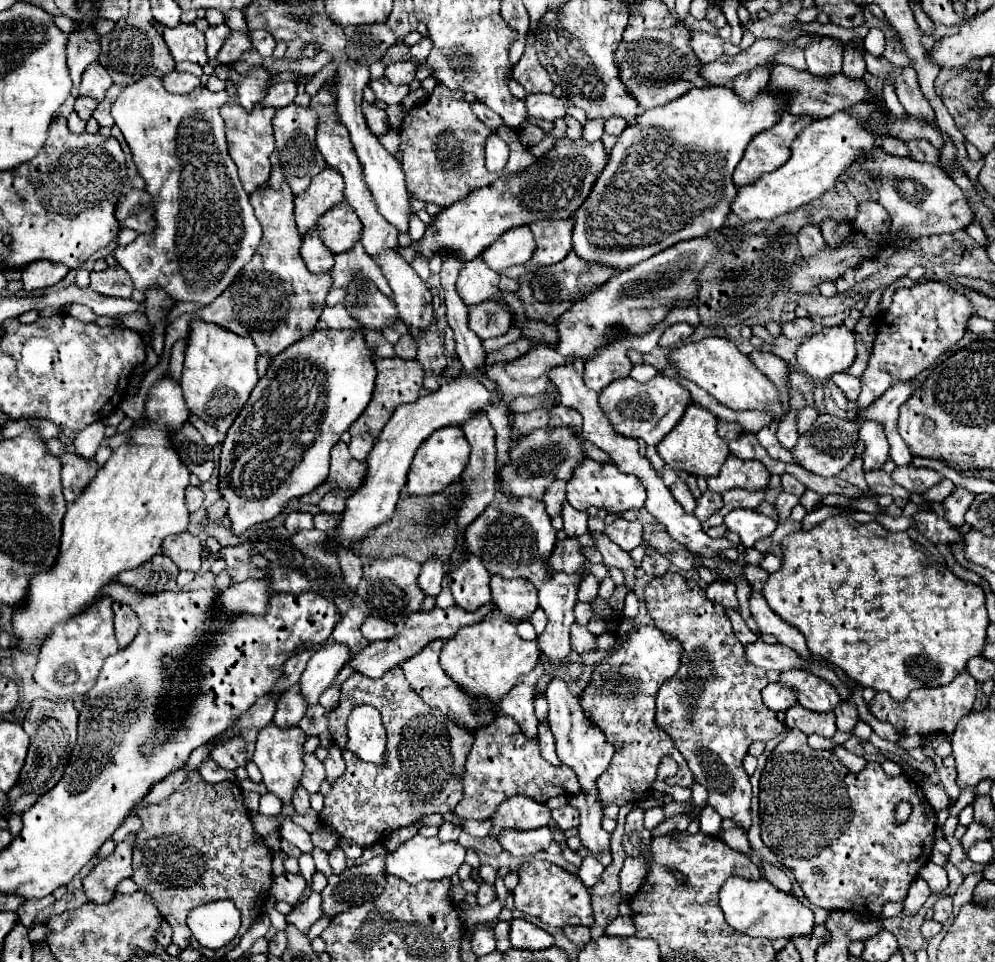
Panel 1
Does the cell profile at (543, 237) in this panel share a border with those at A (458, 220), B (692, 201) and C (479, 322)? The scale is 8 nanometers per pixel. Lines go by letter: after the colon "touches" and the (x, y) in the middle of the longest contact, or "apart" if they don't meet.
A: touches (550, 219)
B: touches (571, 233)
C: apart

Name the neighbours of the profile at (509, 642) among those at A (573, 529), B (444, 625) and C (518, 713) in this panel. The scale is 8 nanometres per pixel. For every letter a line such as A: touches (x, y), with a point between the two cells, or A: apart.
A: apart
B: touches (462, 628)
C: touches (516, 680)

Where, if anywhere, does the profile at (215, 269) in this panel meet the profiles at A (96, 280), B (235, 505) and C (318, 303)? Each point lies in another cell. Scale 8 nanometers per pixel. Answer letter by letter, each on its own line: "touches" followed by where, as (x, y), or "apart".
A: touches (128, 274)
B: apart
C: touches (253, 253)

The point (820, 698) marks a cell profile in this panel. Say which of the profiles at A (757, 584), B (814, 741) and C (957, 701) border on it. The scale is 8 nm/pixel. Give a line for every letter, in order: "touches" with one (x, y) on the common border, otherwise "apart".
A: apart
B: apart
C: apart

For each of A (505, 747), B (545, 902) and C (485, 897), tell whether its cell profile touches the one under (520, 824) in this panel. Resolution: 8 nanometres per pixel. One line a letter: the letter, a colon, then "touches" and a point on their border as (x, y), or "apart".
A: touches (514, 796)
B: apart
C: apart

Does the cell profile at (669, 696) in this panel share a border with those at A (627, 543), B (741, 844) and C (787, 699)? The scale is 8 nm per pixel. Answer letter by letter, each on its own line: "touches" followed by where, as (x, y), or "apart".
A: apart
B: touches (741, 829)
C: touches (763, 701)

